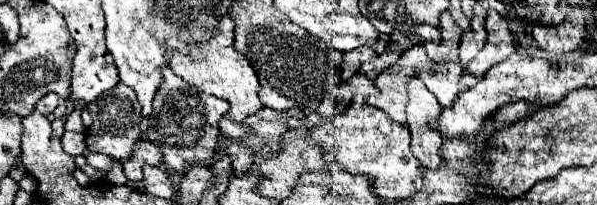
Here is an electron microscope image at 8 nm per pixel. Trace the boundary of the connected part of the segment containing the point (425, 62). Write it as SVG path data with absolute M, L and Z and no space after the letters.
M416 44L406 50L394 65L391 65L385 69L405 71L405 65L412 65L409 67L415 67L415 71L419 74L419 70L421 70L421 68L433 68L435 64L437 63L433 64L425 53L424 46Z

